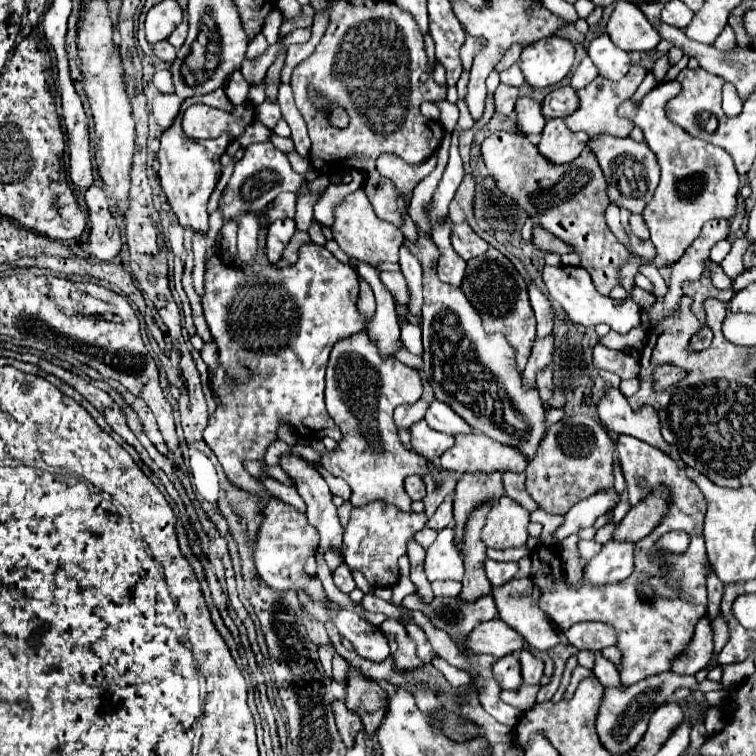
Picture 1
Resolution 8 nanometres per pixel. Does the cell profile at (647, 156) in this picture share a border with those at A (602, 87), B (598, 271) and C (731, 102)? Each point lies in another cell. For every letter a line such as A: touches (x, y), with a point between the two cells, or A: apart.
A: touches (610, 135)
B: touches (601, 170)
C: apart

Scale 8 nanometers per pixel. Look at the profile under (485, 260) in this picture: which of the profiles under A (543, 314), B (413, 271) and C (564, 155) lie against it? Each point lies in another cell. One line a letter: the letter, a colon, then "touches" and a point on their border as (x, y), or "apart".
A: touches (532, 309)
B: apart
C: apart

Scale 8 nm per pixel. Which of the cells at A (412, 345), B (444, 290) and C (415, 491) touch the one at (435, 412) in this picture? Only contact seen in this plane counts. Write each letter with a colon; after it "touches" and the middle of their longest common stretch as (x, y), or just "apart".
A: apart
B: touches (455, 412)
C: apart

